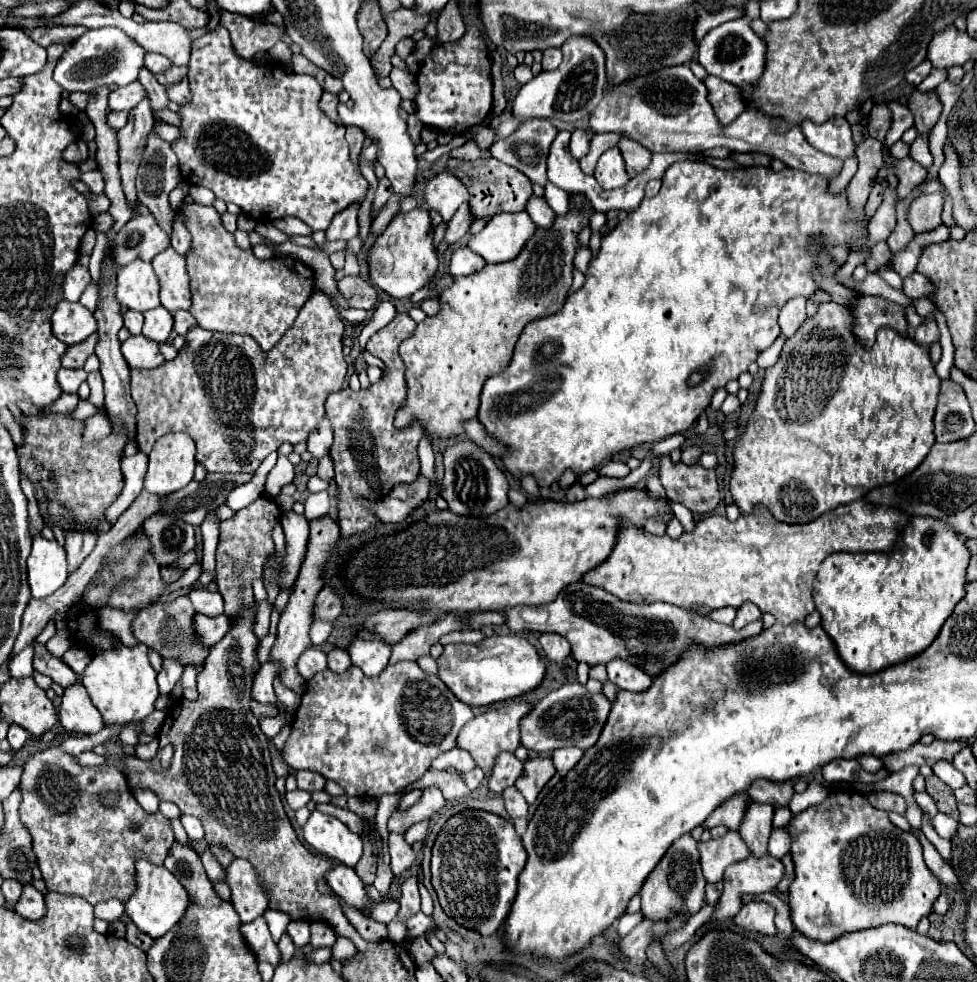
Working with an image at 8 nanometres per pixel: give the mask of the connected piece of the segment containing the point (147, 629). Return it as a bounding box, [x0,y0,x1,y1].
[132,596,206,666]

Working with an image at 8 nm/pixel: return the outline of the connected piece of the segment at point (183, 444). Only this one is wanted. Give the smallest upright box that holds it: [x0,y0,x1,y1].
[144,432,196,494]

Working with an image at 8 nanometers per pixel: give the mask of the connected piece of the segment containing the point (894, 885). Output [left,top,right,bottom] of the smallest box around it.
[788,792,940,942]

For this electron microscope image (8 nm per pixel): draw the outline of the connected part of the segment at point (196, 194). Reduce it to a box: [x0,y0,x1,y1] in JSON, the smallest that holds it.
[188,186,216,206]

